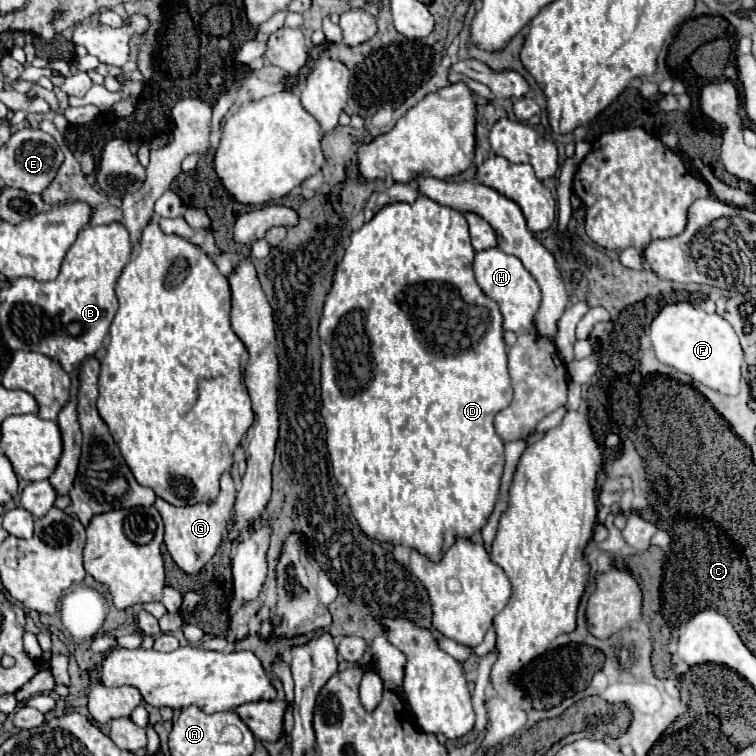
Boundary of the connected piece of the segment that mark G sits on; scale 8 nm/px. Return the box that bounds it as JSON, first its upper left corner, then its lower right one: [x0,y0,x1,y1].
[155,473,235,575]

